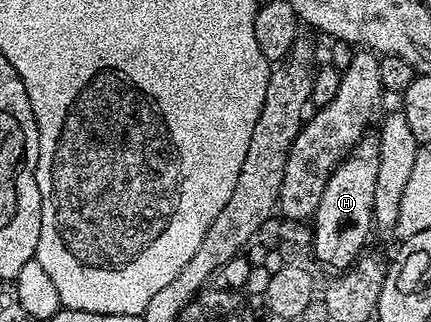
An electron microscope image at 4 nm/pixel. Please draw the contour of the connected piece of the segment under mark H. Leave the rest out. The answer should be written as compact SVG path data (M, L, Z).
M366 134L351 148L344 161L335 168L326 182L326 190L322 190L322 198L318 202L318 210L314 217L316 229L312 232L312 248L316 256L328 268L336 270L351 269L361 259L364 243L368 235L374 232L372 211L374 210L374 186L378 179L378 150L379 139L375 135Z

